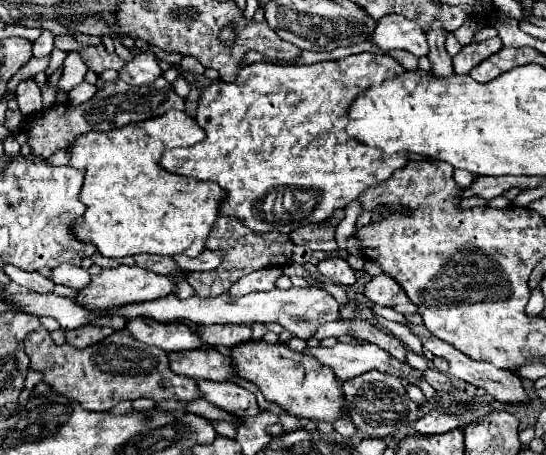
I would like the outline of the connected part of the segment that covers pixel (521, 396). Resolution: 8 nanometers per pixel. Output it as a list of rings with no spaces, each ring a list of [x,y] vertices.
[[[409,324],[409,330],[423,342],[423,348],[429,350],[433,356],[441,356],[449,362],[449,376],[451,378],[457,378],[457,380],[465,380],[473,386],[479,386],[483,390],[487,390],[487,394],[491,394],[495,400],[503,402],[503,404],[527,404],[529,402],[529,396],[527,392],[523,390],[521,386],[521,380],[515,372],[511,370],[501,370],[501,368],[495,368],[493,364],[487,364],[487,362],[477,362],[477,360],[471,360],[469,356],[463,356],[457,348],[453,348],[451,344],[435,338],[425,326],[419,326],[419,324]]]

